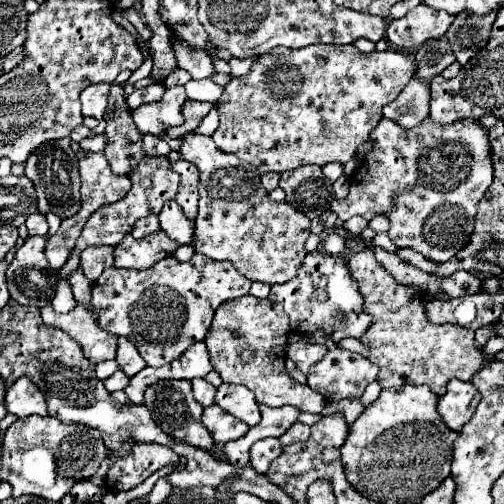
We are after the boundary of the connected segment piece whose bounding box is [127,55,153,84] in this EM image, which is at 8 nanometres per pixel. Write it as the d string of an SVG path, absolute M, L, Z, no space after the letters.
M148 55L145 58L145 61L143 62L143 64L137 70L132 72L132 75L130 76L127 83L134 84L138 80L148 77L150 75L152 67L153 67L152 56Z

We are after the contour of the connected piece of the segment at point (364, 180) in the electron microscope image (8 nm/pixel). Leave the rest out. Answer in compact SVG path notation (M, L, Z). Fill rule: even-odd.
M382 117L370 139L374 139L374 149L352 173L348 197L330 203L332 211L342 221L354 215L370 221L376 213L386 213L392 223L390 239L394 245L410 247L430 261L446 263L468 243L476 207L492 183L488 131L476 119L440 127L428 117L414 129L402 129Z

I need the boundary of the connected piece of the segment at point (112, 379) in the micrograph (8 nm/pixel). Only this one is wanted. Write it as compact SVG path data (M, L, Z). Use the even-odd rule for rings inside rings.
M120 369L104 381L104 385L106 385L106 389L108 389L110 393L112 393L112 391L118 391L118 389L124 389L126 383L128 383L128 377L126 377L124 371L120 371Z

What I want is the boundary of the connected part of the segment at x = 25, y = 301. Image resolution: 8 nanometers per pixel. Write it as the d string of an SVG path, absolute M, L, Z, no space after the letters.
M28 237L24 245L16 251L12 263L6 269L6 279L8 279L8 291L14 301L20 305L32 305L32 307L44 307L44 305L54 305L54 311L66 313L76 305L74 295L70 291L68 281L62 281L58 277L58 271L50 269L46 257L44 257L44 245L46 237Z

